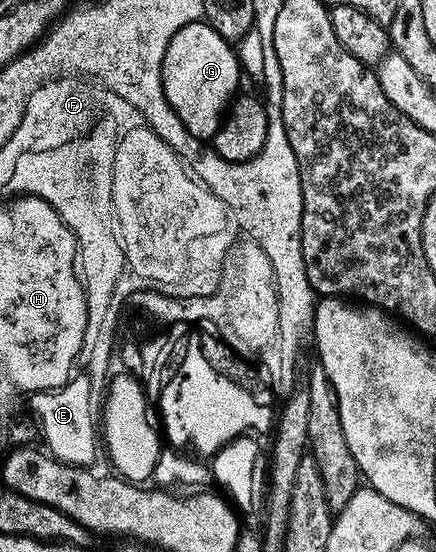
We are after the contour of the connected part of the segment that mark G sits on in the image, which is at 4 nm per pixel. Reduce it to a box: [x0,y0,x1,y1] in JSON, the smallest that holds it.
[161,21,240,140]

